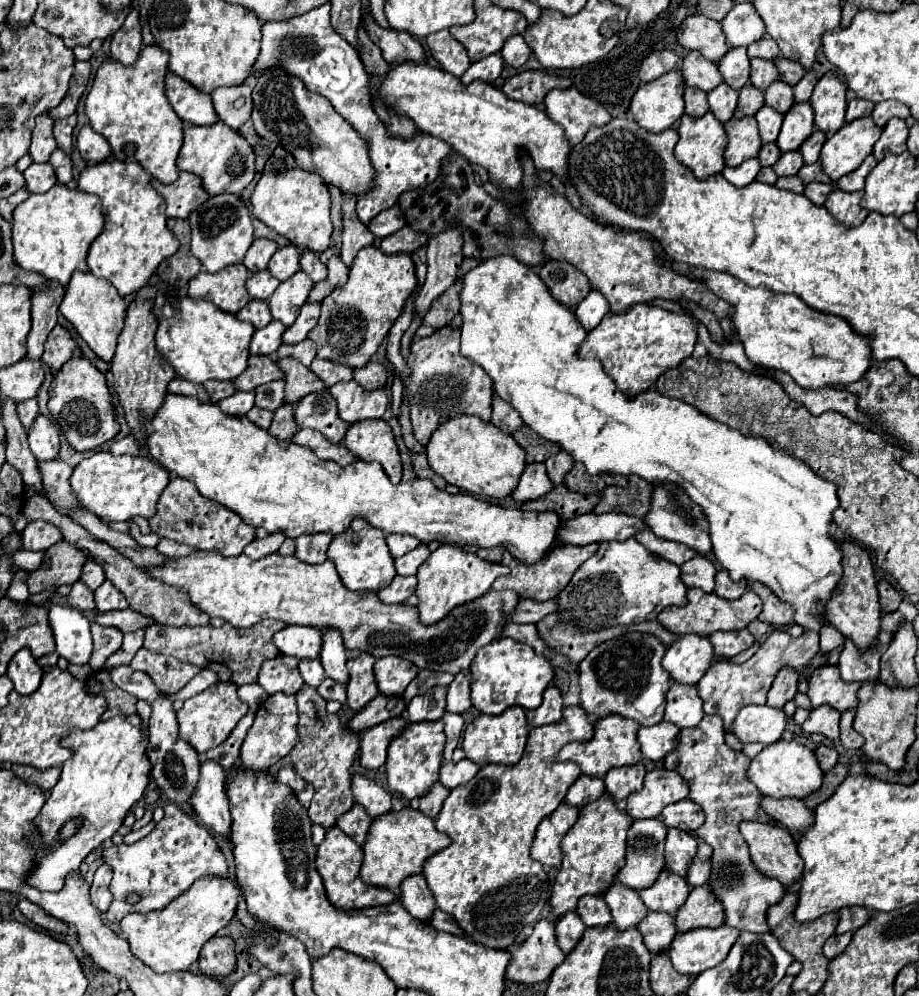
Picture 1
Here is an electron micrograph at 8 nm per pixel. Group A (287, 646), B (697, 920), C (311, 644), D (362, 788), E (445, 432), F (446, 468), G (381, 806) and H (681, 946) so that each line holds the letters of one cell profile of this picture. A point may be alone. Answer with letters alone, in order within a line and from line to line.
A C
B
D G
E F
H

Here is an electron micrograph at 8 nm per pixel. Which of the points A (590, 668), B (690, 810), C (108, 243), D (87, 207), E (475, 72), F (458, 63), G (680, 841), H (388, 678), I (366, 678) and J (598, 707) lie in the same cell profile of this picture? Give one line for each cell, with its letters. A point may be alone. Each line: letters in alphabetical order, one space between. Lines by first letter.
A J
B
C
D
E
F
G
H
I

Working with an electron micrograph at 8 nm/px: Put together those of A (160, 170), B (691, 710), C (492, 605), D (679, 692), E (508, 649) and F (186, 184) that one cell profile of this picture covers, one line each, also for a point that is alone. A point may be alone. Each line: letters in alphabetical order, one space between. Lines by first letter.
A
B D
C
E
F

